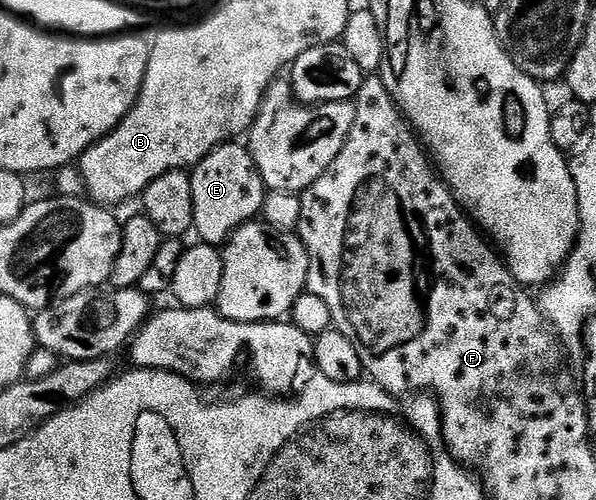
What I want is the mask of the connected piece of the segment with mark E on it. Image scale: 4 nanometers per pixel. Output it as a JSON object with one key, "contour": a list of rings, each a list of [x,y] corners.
{"contour":[[[243,142],[220,144],[201,163],[191,168],[190,174],[194,193],[192,225],[199,242],[223,245],[238,228],[246,226],[259,216],[266,188],[262,177],[256,172],[252,154]]]}

